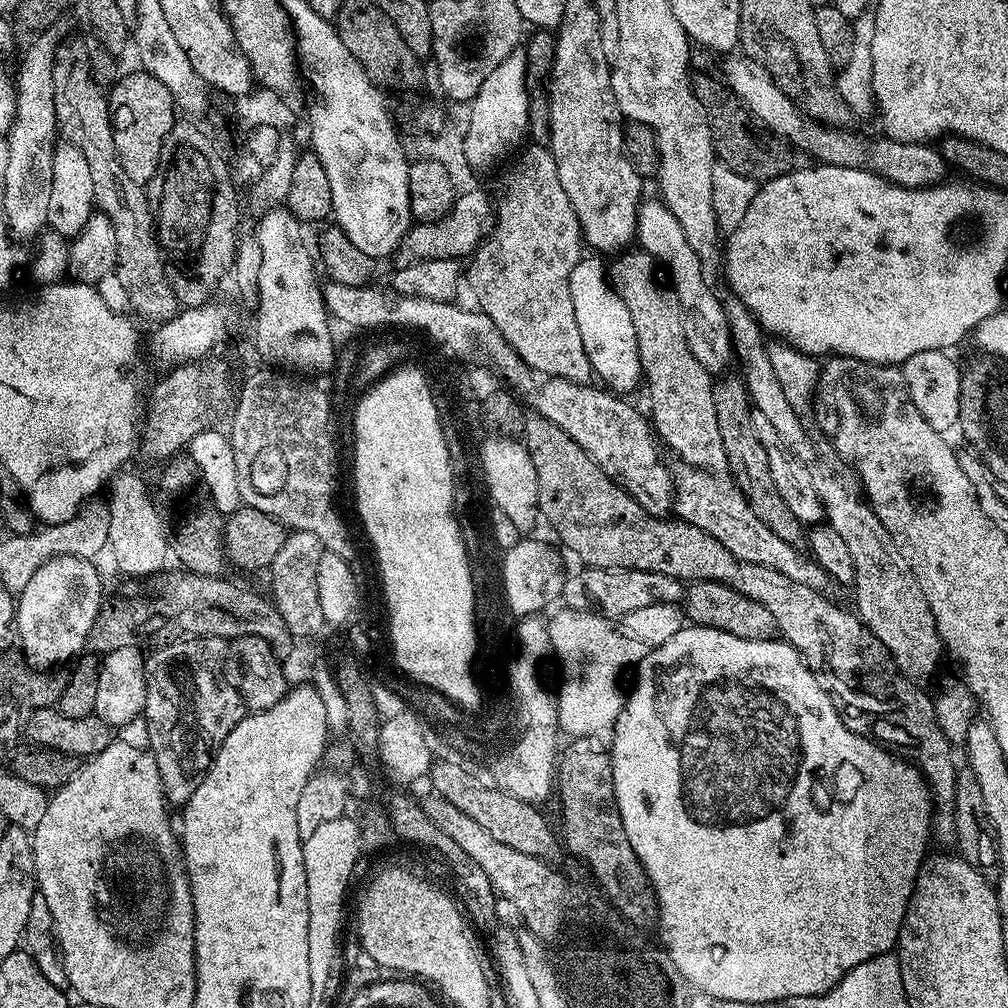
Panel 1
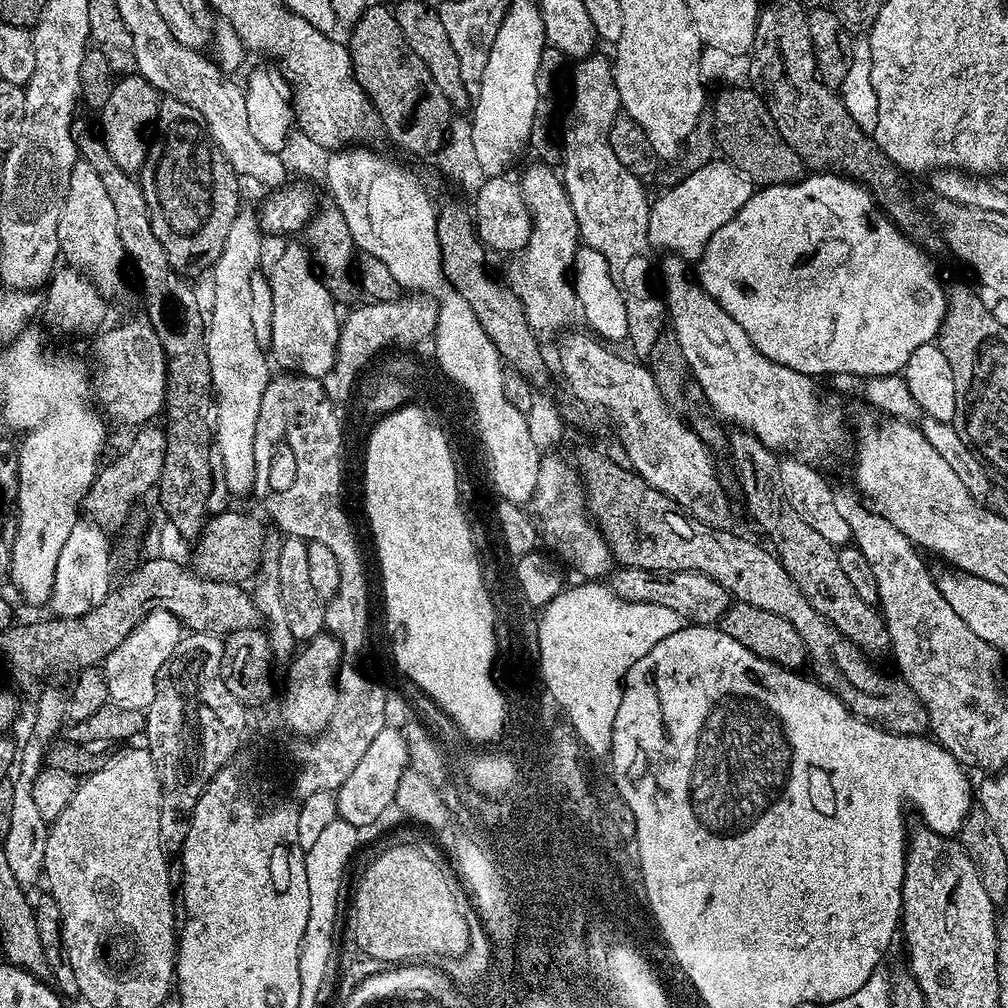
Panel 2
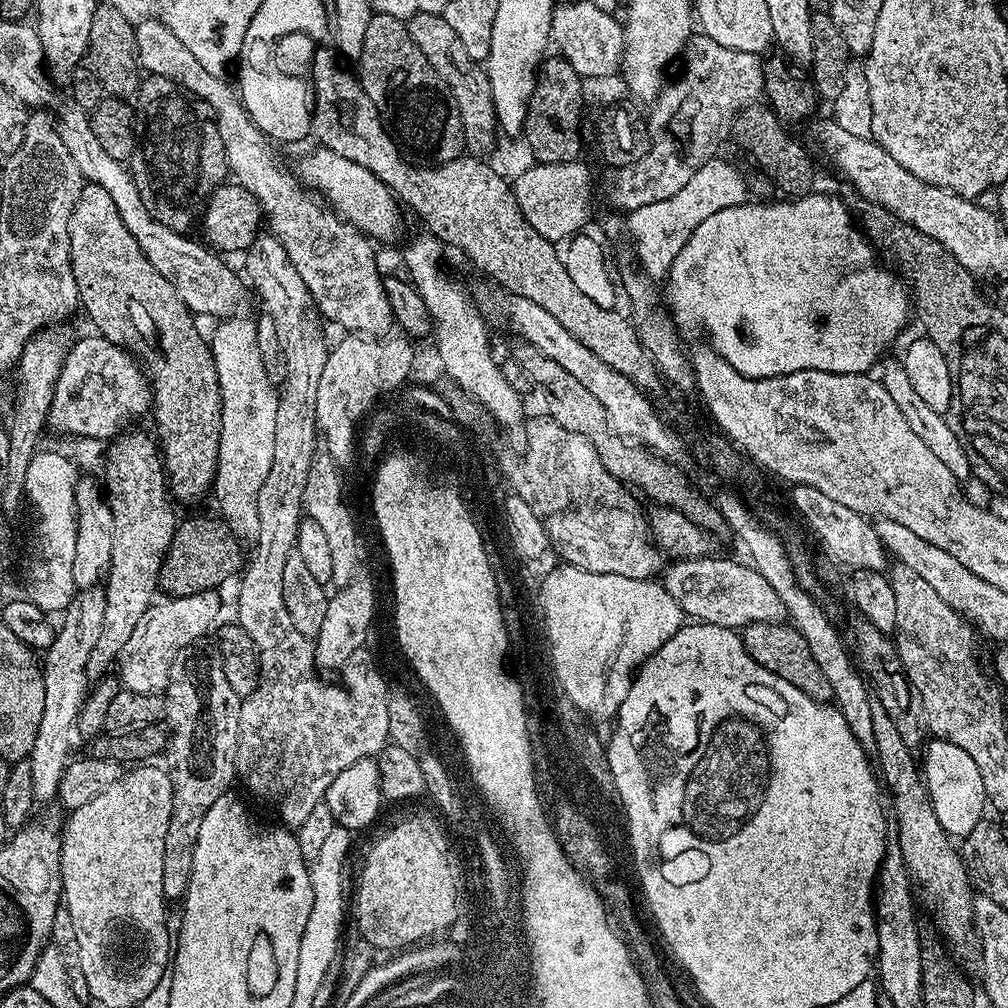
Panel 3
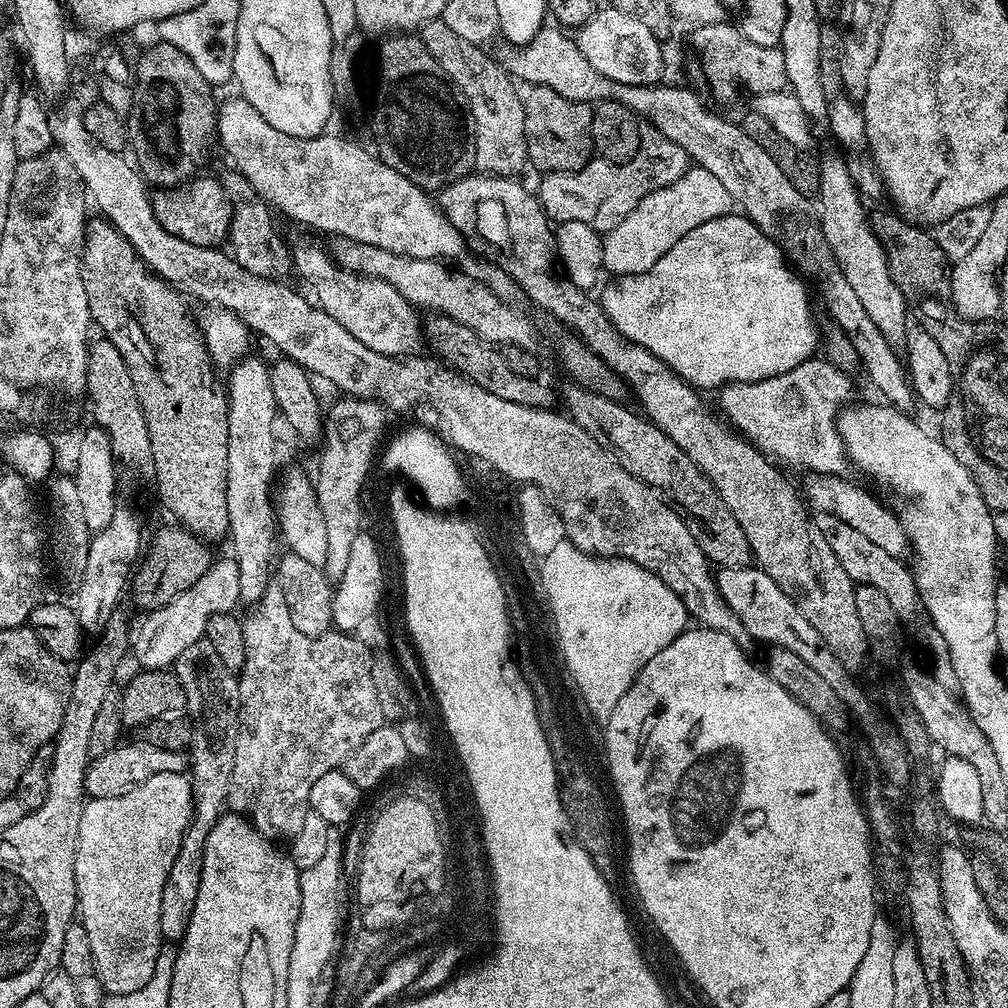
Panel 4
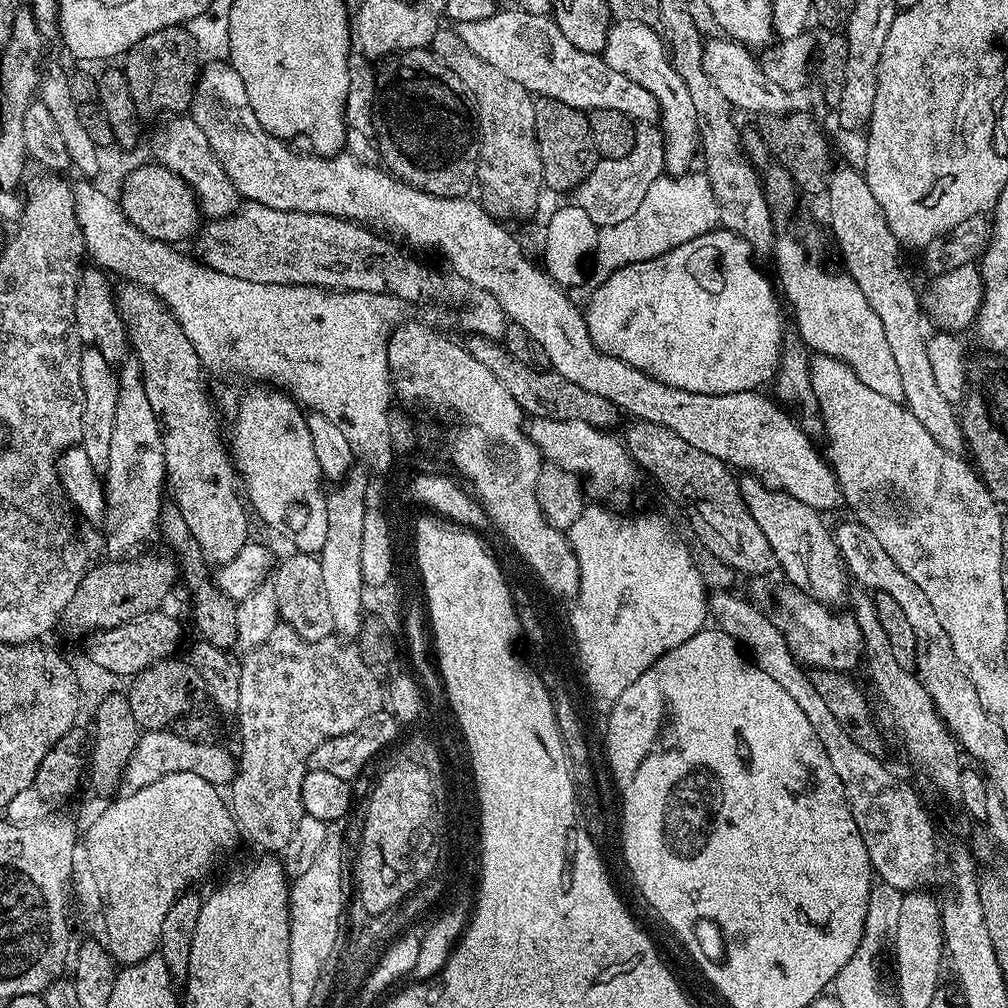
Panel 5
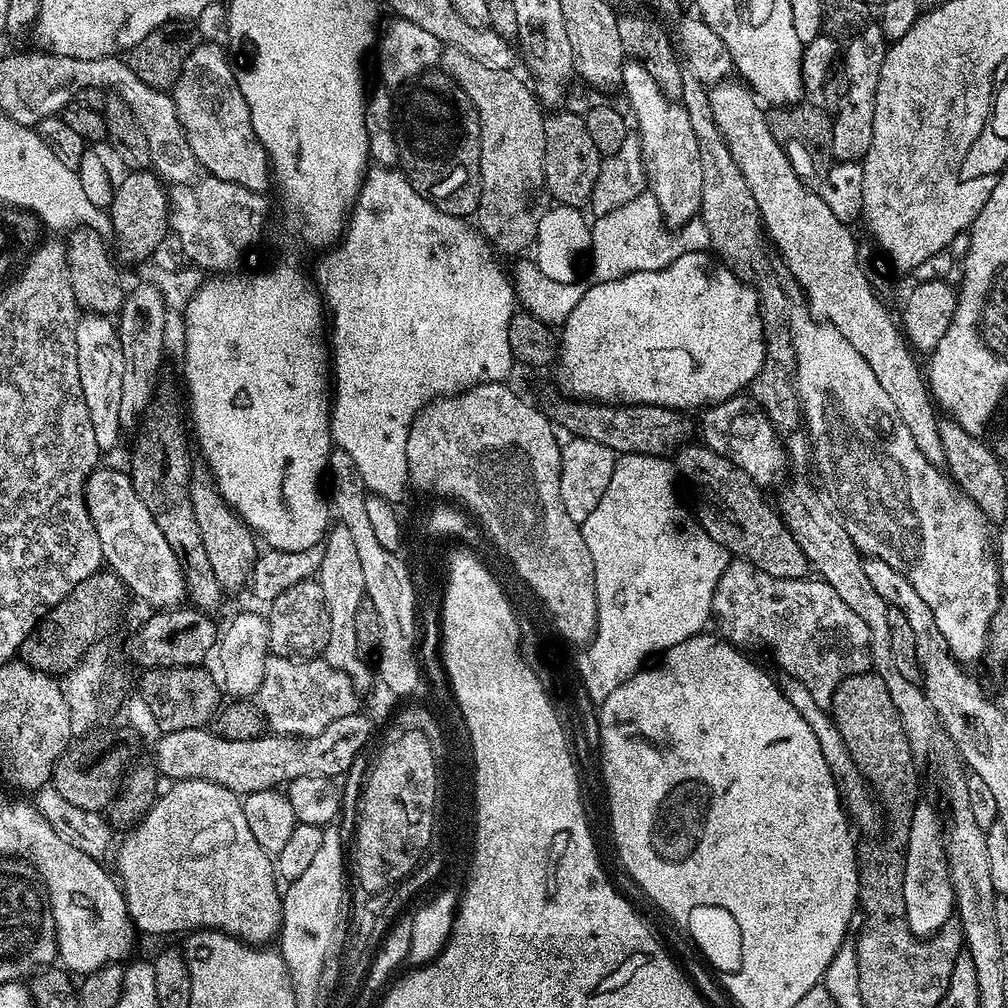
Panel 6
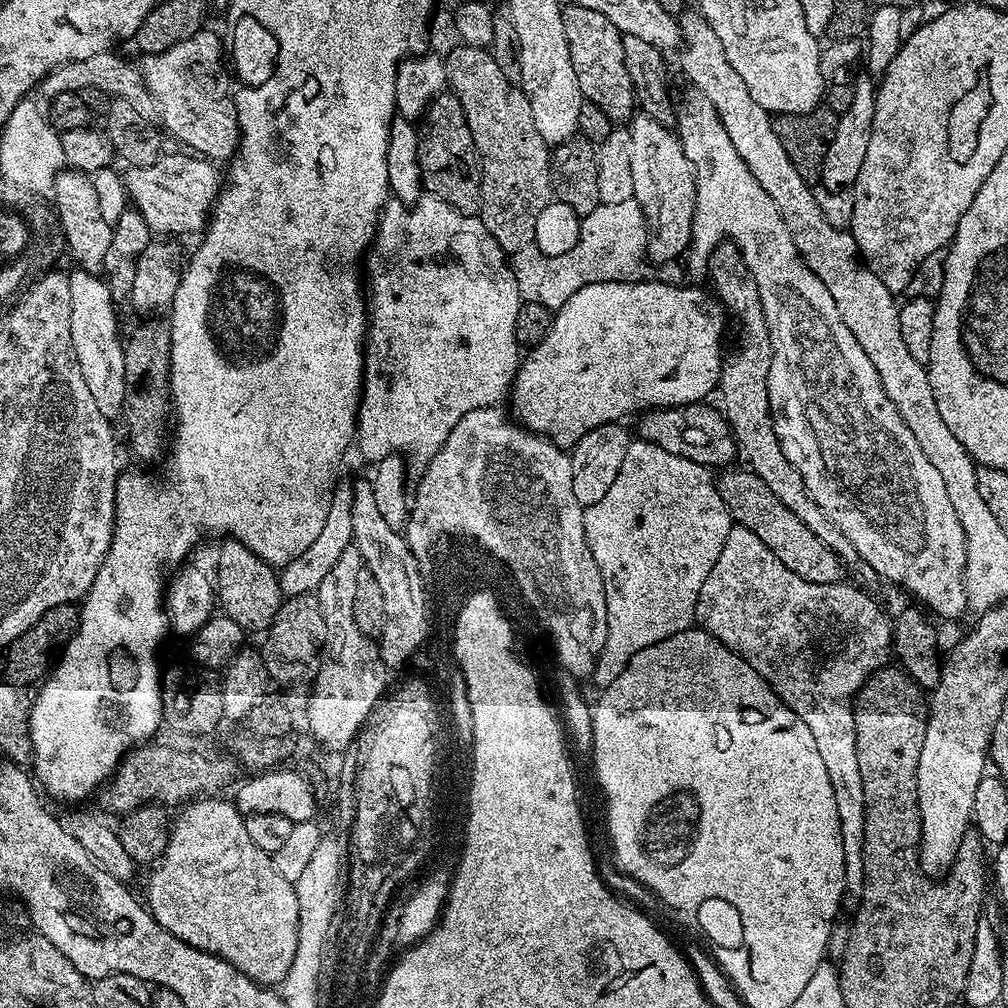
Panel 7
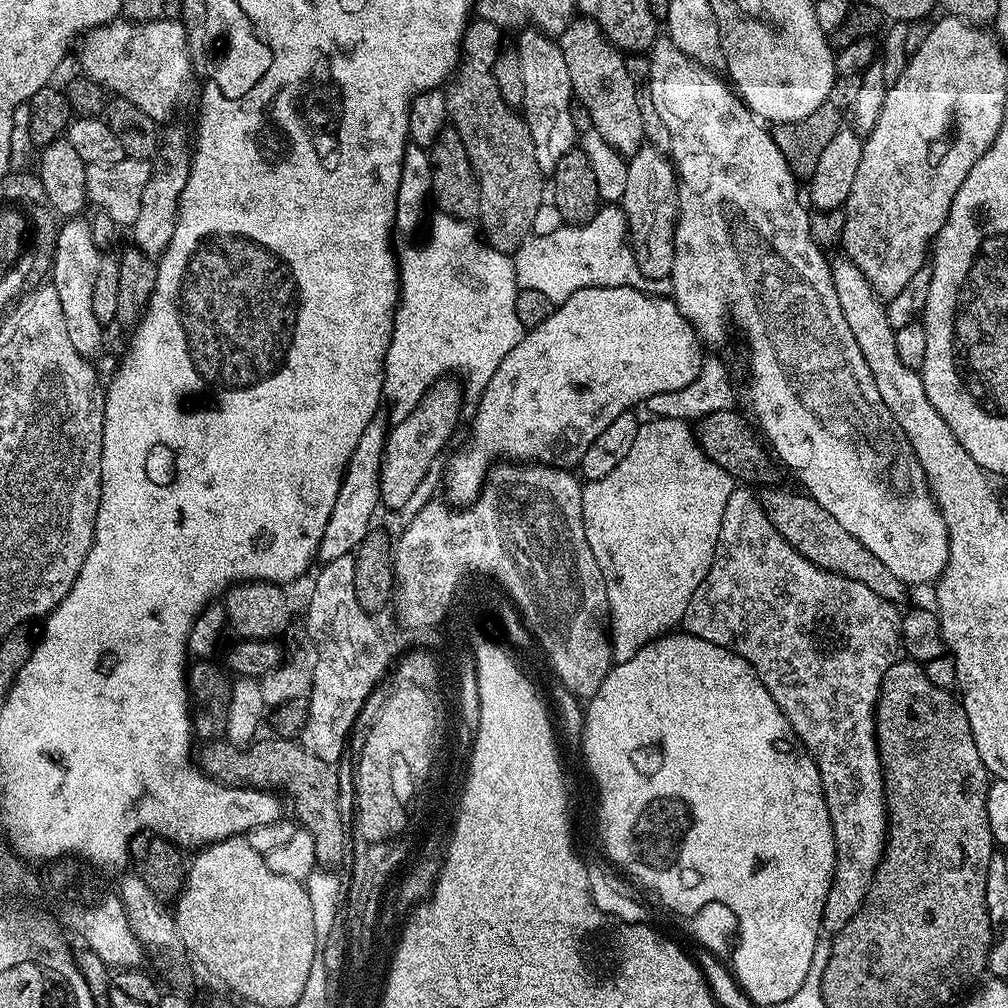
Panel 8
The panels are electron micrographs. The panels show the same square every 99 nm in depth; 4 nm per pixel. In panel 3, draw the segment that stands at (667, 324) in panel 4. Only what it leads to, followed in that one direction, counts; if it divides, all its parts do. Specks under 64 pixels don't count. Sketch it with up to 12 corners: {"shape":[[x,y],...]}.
{"shape":[[843,199],[710,214],[677,325],[738,374],[871,373],[910,316]]}

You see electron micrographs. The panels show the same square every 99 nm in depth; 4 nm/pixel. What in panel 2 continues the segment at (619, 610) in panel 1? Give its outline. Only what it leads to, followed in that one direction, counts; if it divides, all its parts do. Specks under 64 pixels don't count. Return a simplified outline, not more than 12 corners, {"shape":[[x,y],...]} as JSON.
{"shape":[[617,567],[610,587],[624,600],[670,606],[712,626],[730,603],[701,572]]}

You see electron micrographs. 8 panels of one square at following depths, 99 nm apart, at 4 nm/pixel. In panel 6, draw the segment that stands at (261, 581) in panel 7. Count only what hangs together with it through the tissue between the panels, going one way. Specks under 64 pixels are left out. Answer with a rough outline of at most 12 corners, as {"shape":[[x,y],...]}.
{"shape":[[207,467],[190,502],[206,559],[228,594],[245,587],[258,540]]}

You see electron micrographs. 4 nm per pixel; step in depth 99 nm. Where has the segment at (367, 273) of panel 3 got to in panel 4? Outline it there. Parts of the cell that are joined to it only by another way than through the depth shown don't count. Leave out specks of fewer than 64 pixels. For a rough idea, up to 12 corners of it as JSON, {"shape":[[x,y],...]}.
{"shape":[[291,249],[315,303],[383,356],[415,353],[422,320],[390,282]]}

